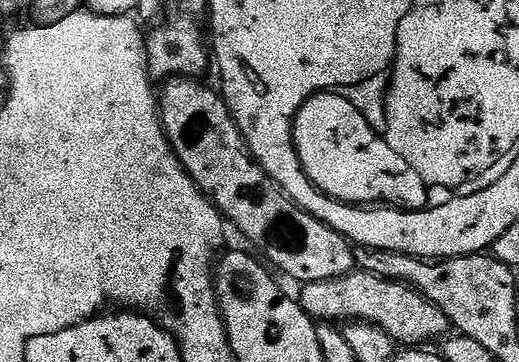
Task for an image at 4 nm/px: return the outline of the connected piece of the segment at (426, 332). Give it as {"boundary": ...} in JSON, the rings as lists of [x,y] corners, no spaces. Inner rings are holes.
{"boundary":[[[353,270],[346,276],[340,276],[336,280],[323,280],[313,284],[305,284],[299,289],[298,299],[302,307],[308,311],[308,315],[316,322],[367,322],[376,324],[392,340],[400,346],[424,346],[427,340],[439,341],[449,331],[450,323],[446,314],[434,305],[416,288],[406,283],[397,283],[395,280],[387,280],[385,277],[375,276],[374,273],[361,270]]]}

